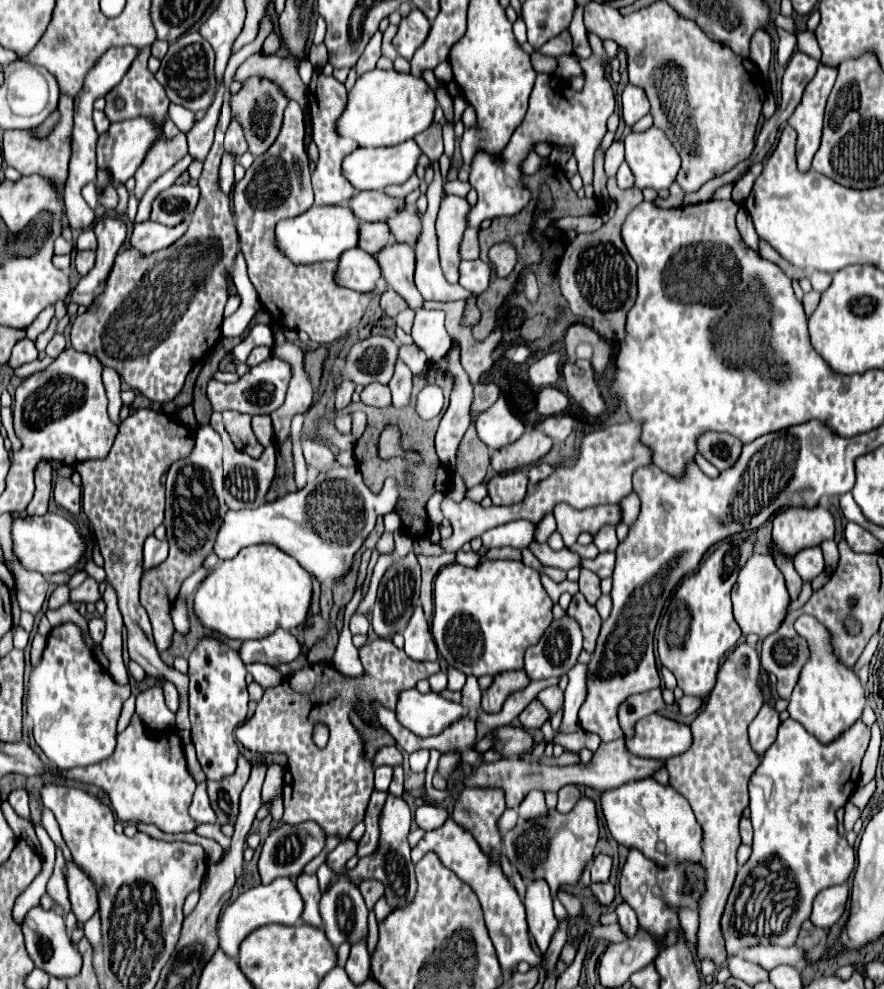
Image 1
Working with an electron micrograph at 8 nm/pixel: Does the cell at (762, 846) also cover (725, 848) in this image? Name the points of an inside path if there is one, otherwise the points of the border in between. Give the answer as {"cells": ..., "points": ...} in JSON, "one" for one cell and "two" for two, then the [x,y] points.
{"cells":"two","points":[[722,928],[721,918],[724,914],[724,909],[728,897],[730,896],[739,867]]}

